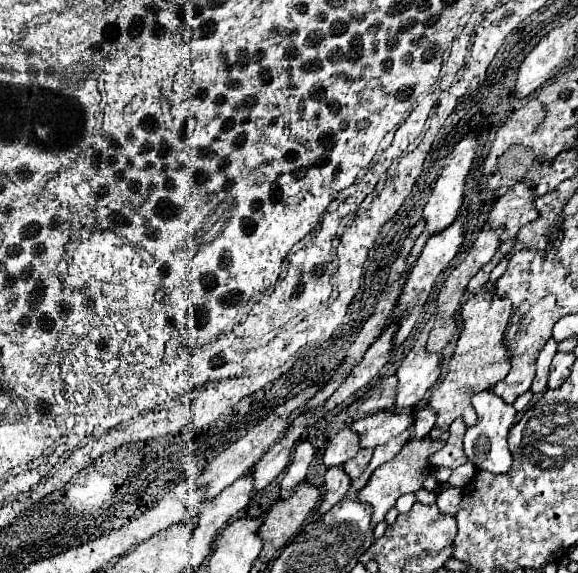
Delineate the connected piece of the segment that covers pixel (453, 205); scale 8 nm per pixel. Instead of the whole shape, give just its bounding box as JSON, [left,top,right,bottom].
[408,132,478,266]

